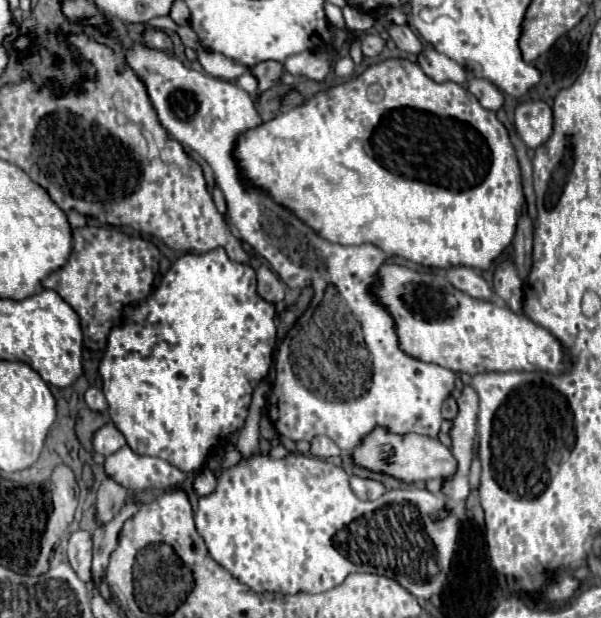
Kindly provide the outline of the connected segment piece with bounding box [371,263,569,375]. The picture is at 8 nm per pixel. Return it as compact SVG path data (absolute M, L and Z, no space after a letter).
M383 263L377 271L377 279L371 291L395 321L399 349L419 361L435 363L455 373L469 375L483 371L547 371L557 375L569 369L569 363L565 361L559 341L547 329L539 327L521 313L513 313L509 307L499 307L493 301L473 299L463 291L457 291L443 273Z

